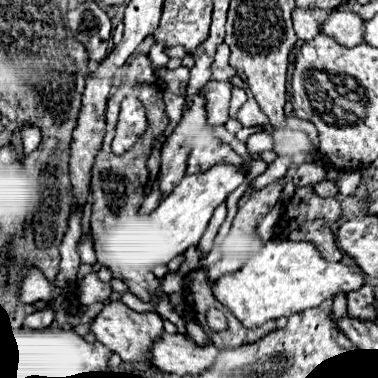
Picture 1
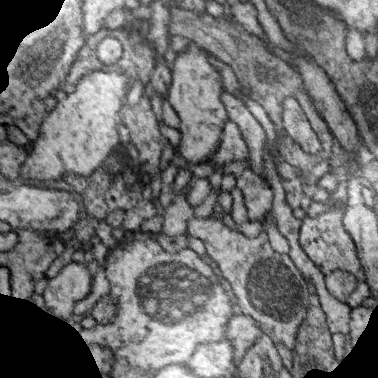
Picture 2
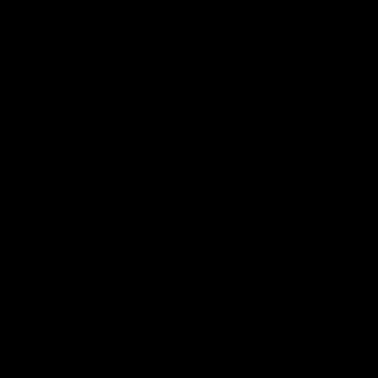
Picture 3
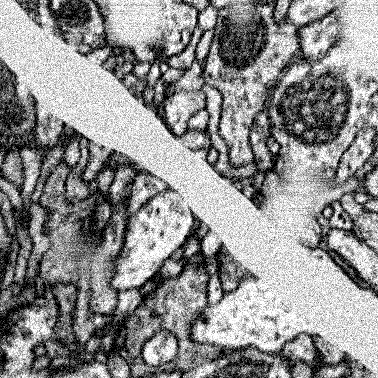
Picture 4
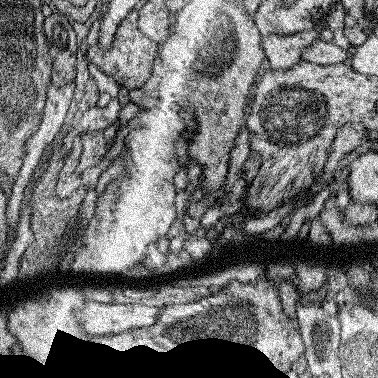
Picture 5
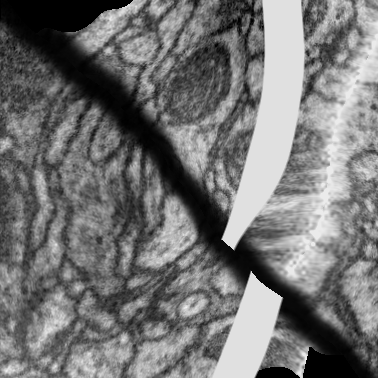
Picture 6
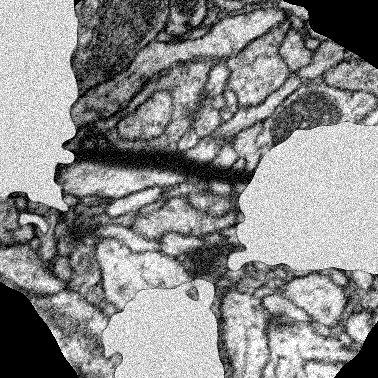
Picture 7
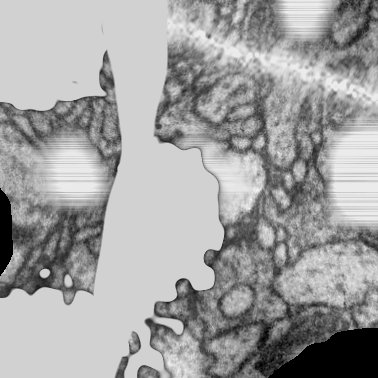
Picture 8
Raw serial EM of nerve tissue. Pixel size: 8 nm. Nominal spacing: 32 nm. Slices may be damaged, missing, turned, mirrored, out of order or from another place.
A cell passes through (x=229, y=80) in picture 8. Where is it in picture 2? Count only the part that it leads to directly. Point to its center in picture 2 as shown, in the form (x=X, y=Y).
(x=257, y=196)

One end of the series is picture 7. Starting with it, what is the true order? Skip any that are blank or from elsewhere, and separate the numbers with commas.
7, 1, 2, 6, 5, 4, 8

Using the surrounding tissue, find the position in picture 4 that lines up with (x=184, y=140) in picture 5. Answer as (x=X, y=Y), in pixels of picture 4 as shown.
(x=210, y=127)

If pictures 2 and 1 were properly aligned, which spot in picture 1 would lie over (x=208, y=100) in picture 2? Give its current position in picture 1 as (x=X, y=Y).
(x=181, y=204)

